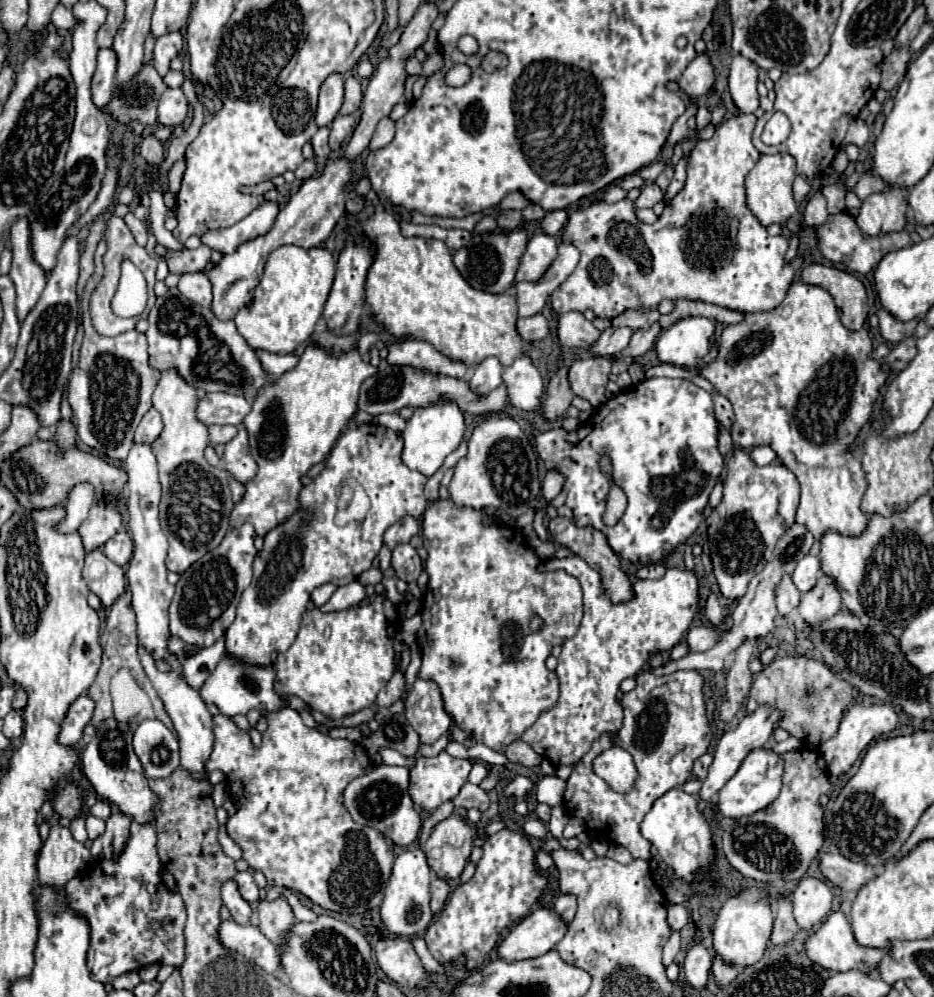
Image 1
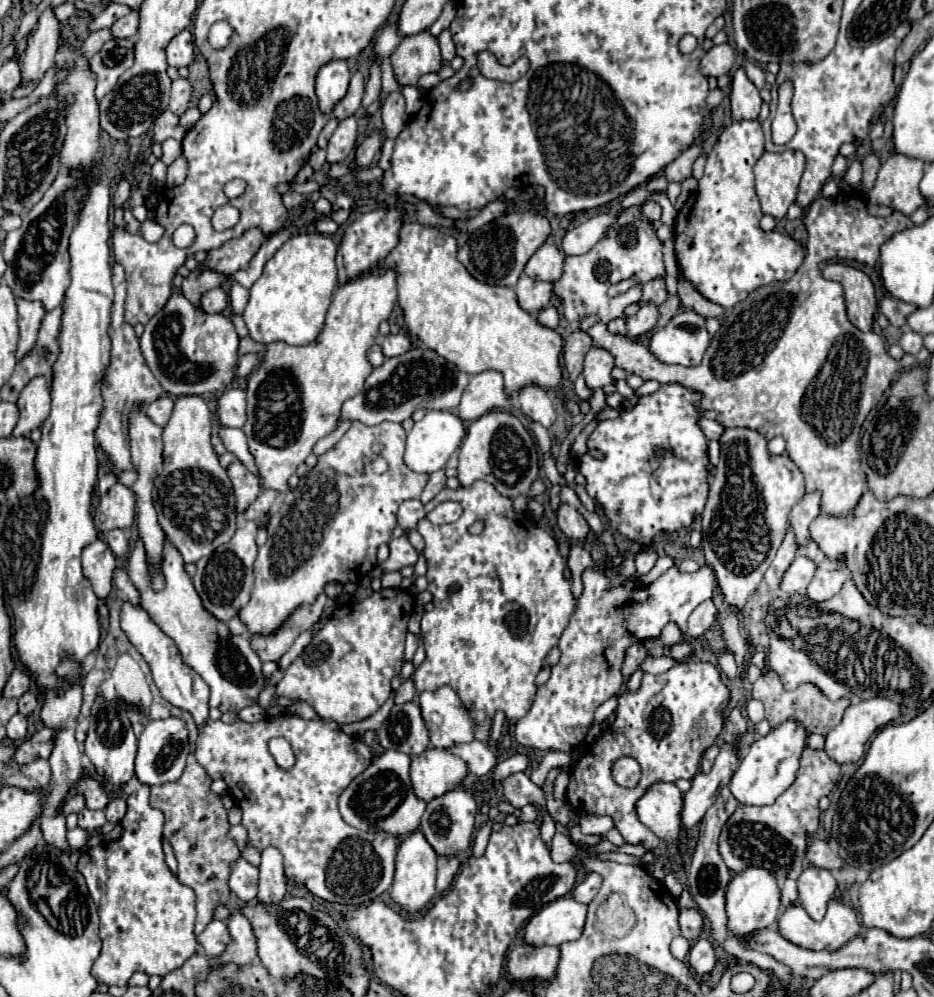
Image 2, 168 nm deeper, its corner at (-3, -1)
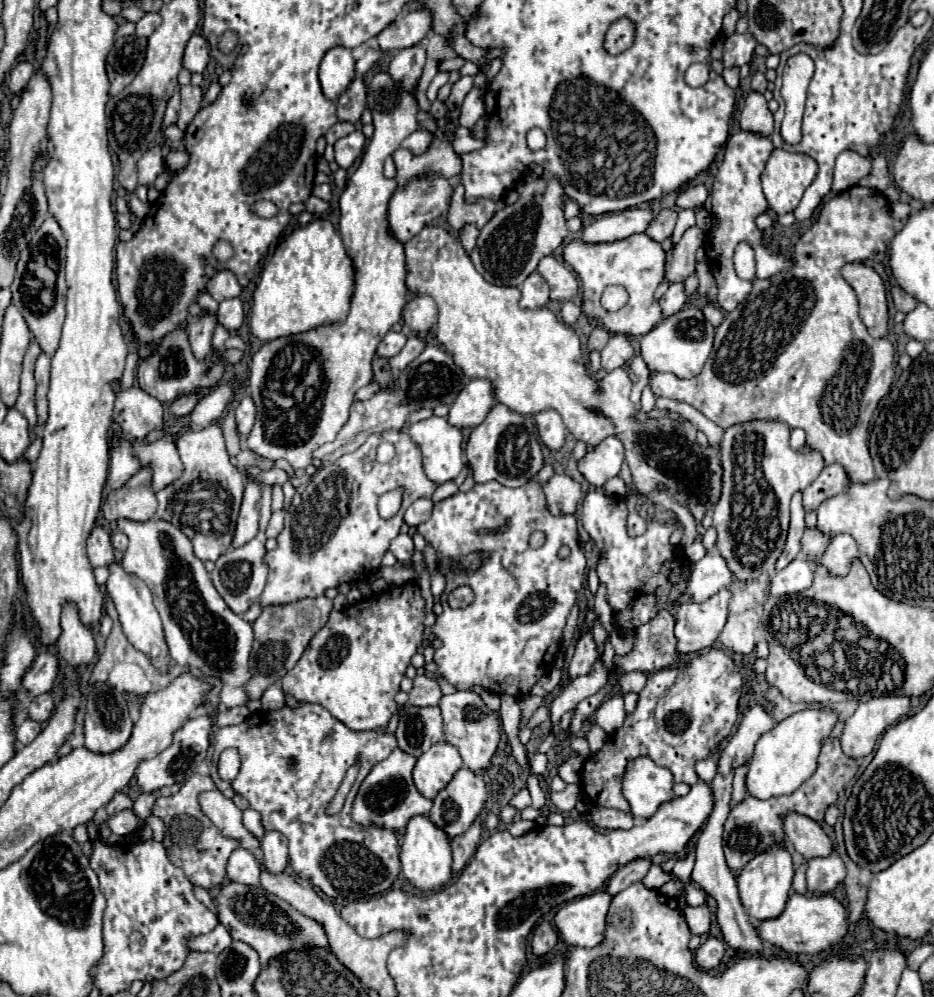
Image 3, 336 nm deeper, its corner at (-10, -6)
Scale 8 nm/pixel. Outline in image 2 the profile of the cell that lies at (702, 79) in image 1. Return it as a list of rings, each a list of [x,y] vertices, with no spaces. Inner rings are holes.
[[[729,43],[713,45],[701,59],[701,73],[707,77],[721,77],[731,71],[735,63],[735,49]]]

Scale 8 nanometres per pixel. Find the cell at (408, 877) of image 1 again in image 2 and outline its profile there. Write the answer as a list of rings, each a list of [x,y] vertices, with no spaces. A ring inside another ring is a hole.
[[[417,829],[409,833],[397,851],[397,869],[395,869],[395,879],[391,885],[391,899],[401,905],[401,909],[415,913],[425,909],[431,899],[435,897],[435,875],[437,875],[437,853],[433,847],[427,843],[425,835]]]

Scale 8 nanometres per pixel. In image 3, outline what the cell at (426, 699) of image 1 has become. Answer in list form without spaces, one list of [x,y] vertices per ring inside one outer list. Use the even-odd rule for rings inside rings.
[[[454,692],[454,694],[444,694],[440,698],[440,710],[444,718],[444,738],[448,744],[458,748],[464,766],[470,770],[486,768],[496,746],[500,740],[500,730],[498,730],[498,714],[488,710],[484,700],[476,692]]]

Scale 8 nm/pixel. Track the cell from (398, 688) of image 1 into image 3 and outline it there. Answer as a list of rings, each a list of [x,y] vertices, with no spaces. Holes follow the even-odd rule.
[[[418,674],[414,678],[414,686],[408,696],[410,696],[408,706],[436,706],[442,692],[440,692],[440,686],[436,680],[432,680],[424,674]]]

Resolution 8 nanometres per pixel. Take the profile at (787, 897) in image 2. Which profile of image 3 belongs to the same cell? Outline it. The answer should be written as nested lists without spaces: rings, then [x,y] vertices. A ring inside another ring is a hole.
[[[806,862],[796,870],[794,874],[794,882],[792,882],[792,890],[796,894],[806,894],[806,880],[804,880],[804,874],[806,874]]]

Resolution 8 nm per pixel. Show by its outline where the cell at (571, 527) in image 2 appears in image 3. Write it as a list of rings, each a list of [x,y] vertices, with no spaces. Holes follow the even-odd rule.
[[[554,474],[544,486],[544,494],[552,516],[574,514],[578,508],[578,500],[582,500],[580,484],[566,474]]]

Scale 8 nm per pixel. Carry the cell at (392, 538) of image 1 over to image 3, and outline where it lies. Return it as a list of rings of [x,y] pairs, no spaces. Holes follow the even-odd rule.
[[[420,498],[410,504],[410,508],[404,512],[404,522],[408,526],[418,526],[424,520],[432,516],[432,500],[430,498]]]

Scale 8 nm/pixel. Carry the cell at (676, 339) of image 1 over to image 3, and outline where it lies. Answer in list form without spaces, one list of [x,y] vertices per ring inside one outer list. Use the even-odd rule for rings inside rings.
[[[696,306],[682,308],[676,316],[664,318],[658,322],[640,342],[642,358],[652,372],[672,372],[680,378],[694,378],[700,374],[708,354],[712,352],[712,340],[714,340],[714,328],[704,318],[702,310]]]

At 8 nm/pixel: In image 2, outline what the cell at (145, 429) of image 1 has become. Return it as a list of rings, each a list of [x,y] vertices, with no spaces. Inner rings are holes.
[[[161,395],[157,401],[153,401],[153,403],[149,403],[145,407],[145,413],[151,417],[151,421],[155,421],[161,427],[165,427],[165,423],[169,421],[169,417],[173,413],[173,403],[175,401],[169,395]]]

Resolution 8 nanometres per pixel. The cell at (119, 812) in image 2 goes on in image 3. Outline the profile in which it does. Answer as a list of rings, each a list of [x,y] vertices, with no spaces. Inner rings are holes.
[[[118,792],[118,794],[108,802],[106,812],[108,812],[108,816],[114,816],[114,814],[118,814],[118,812],[122,812],[122,810],[128,810],[128,808],[132,808],[132,800],[130,800],[126,794]]]

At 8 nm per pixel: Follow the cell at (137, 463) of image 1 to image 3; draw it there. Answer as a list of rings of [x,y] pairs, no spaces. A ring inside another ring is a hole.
[[[118,382],[114,384],[114,392],[114,420],[128,436],[142,440],[152,430],[164,428],[164,406],[160,404],[160,400],[148,396],[138,386],[132,386],[130,390],[120,390]]]

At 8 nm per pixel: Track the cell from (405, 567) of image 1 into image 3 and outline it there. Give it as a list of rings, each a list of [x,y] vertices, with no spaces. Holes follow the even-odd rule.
[[[398,534],[396,540],[392,540],[390,544],[390,552],[398,558],[400,564],[404,564],[406,568],[412,568],[412,554],[414,554],[414,542],[408,534]]]

